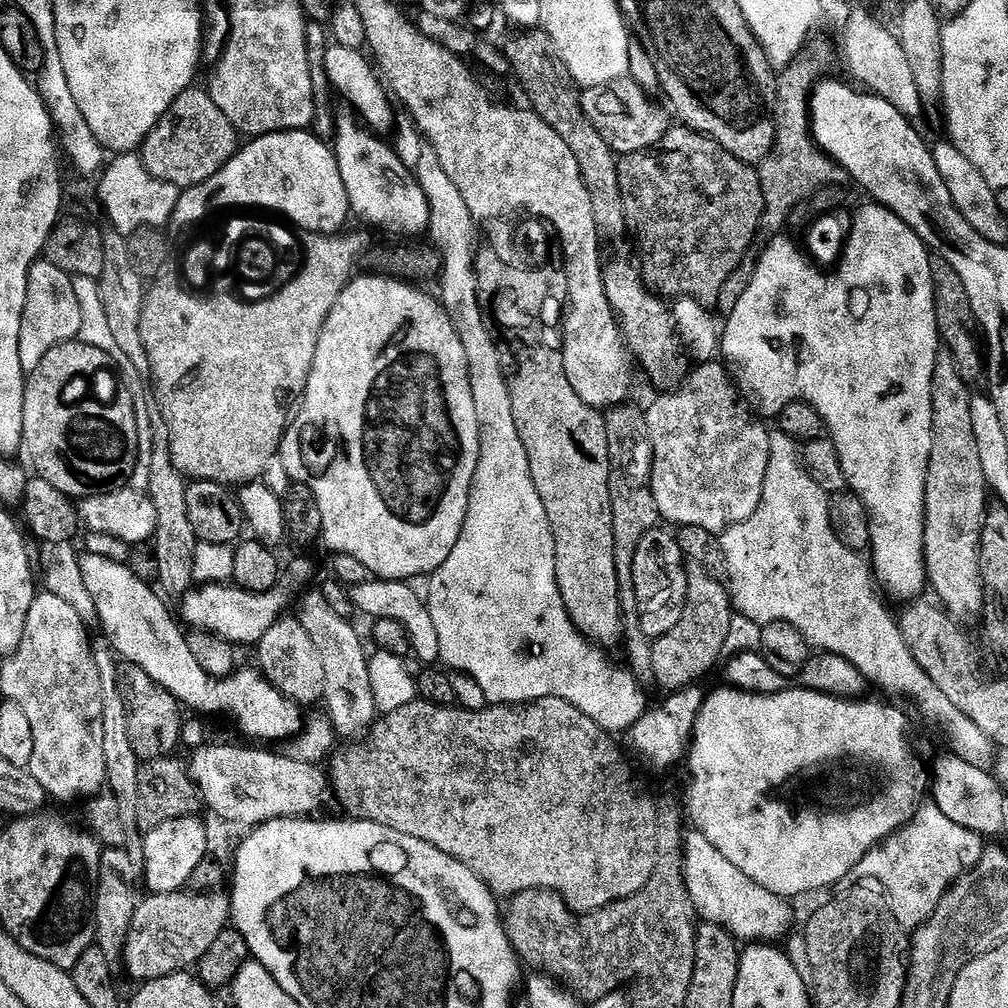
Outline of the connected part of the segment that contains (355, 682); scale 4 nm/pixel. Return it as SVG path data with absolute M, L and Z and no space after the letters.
M320 590L310 593L301 602L298 618L302 626L306 626L306 634L310 634L314 646L318 646L318 654L322 654L322 667L326 669L326 690L322 704L328 707L325 708L326 714L336 727L337 737L344 739L345 736L348 742L355 741L352 740L355 736L367 737L373 731L378 711L368 665L370 652L364 649L355 623L337 614Z

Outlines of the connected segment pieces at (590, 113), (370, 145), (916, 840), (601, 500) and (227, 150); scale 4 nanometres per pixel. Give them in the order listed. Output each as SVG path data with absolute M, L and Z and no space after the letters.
M630 78L585 89L581 99L585 116L618 156L628 156L652 148L668 130L663 116L654 112L651 97Z
M351 105L342 106L336 111L336 136L332 144L353 215L374 224L384 224L404 238L423 235L428 228L430 210L413 171L398 158L393 145L387 145L383 137L364 124Z
M935 806L928 808L921 819L884 841L882 848L888 851L888 860L882 861L876 872L879 883L894 901L896 917L905 930L915 930L927 923L953 891L952 883L986 856L985 837L981 833L950 822Z
M524 344L516 352L516 373L511 373L510 387L512 401L514 402L514 422L518 422L518 434L522 438L522 446L526 446L526 454L530 462L530 474L534 478L534 486L542 498L542 506L546 506L548 521L554 534L556 543L556 577L558 578L558 590L562 594L562 602L574 622L574 626L582 635L591 640L601 649L609 650L616 643L623 641L626 636L624 627L624 610L620 597L620 579L618 578L618 566L614 558L614 506L612 505L612 467L610 466L610 442L608 441L608 421L605 413L598 408L586 406L582 398L578 398L574 386L570 386L570 378L566 378L566 366L564 365L564 353L559 347L552 344Z
M193 86L178 96L158 126L145 138L140 157L150 175L183 190L201 185L224 168L239 151L238 139L240 134L236 127L215 105L211 93Z

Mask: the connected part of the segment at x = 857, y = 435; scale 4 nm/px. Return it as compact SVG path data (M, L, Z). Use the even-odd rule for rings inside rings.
M868 202L868 205L857 216L854 216L854 223L848 233L843 257L835 269L835 271L837 270L836 276L827 276L824 273L827 271L821 270L805 255L800 244L798 246L794 241L787 240L786 237L787 235L781 234L771 237L767 241L768 245L765 246L764 253L755 263L756 273L746 286L746 294L742 294L742 298L738 298L736 305L727 313L728 324L726 320L720 338L723 363L731 372L732 379L736 381L741 396L761 417L779 417L780 412L786 410L786 406L790 406L796 400L806 400L822 414L822 418L826 418L831 439L836 441L836 448L840 452L849 487L864 501L865 506L868 507L868 513L872 515L870 560L874 565L875 579L883 587L885 584L898 596L919 597L923 593L920 591L928 584L928 571L924 565L924 503L926 502L926 478L930 466L932 431L934 430L932 379L936 369L936 359L942 351L942 341L936 321L936 287L932 277L930 250L921 242L918 234L914 234L914 230L910 230L910 226L906 226L906 222L902 222L902 218L898 218L888 208L875 202Z

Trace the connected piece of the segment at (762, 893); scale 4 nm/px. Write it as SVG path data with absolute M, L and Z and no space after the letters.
M692 830L684 838L684 881L686 890L690 890L690 898L696 907L697 917L701 921L712 924L721 924L728 929L737 941L740 942L776 942L776 939L787 937L792 924L792 908L787 899L778 894L770 894L766 886L758 886L754 878L746 878L742 870L722 855L711 843L710 838L706 838L701 832Z

